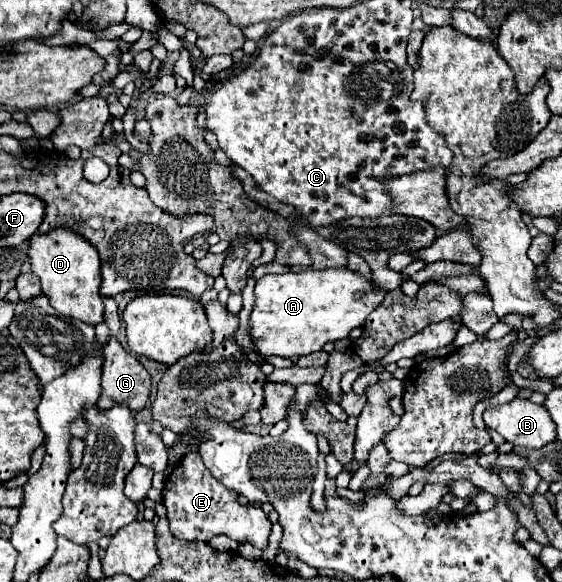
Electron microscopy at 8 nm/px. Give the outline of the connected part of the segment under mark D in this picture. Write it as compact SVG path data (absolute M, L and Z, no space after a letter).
M51 230L51 234L33 234L29 240L29 258L33 274L39 276L43 294L49 298L51 306L69 318L77 318L85 324L97 326L103 322L105 308L99 294L101 270L97 250L73 230Z

